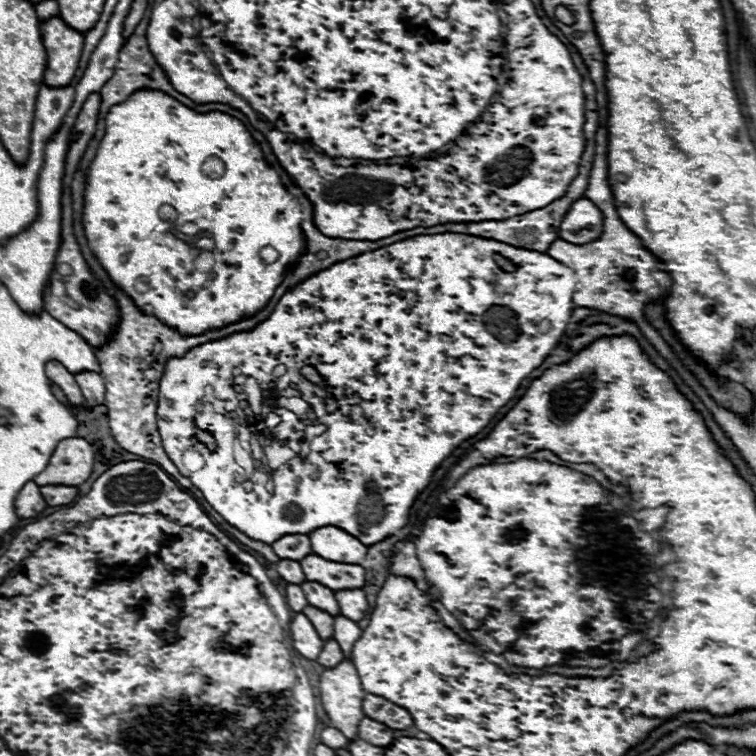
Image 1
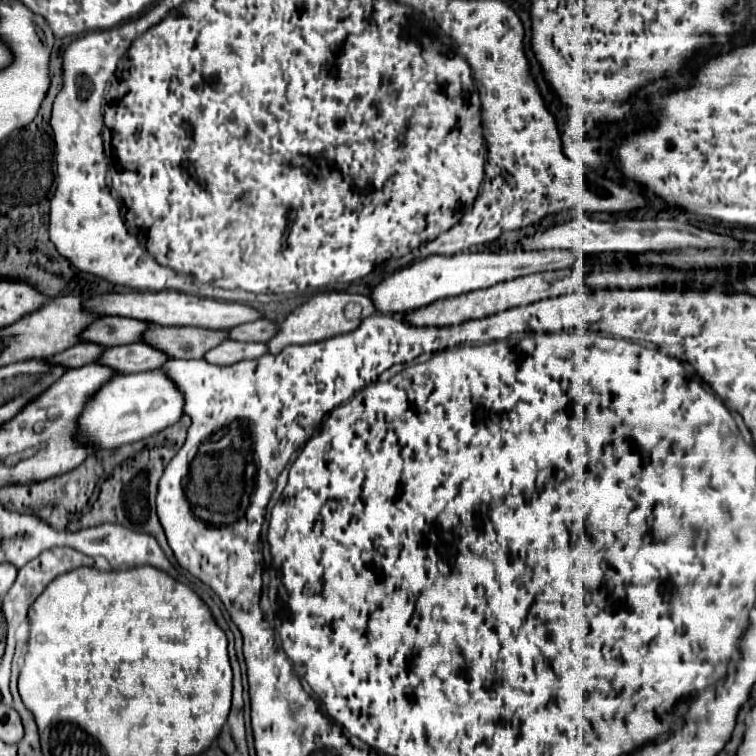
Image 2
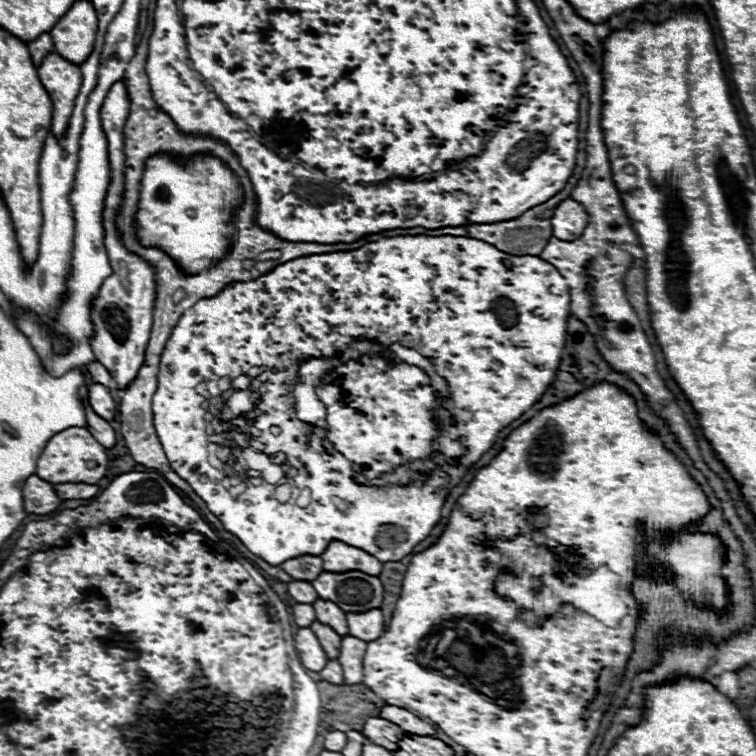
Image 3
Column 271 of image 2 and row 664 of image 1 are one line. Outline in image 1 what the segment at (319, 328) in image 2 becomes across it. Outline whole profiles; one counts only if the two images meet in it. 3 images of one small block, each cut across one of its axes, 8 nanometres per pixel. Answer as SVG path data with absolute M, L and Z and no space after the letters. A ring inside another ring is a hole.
M342 660L336 668L326 670L320 676L318 688L332 726L342 730L348 740L354 740L358 736L358 722L364 718L362 700L366 696L354 664Z

